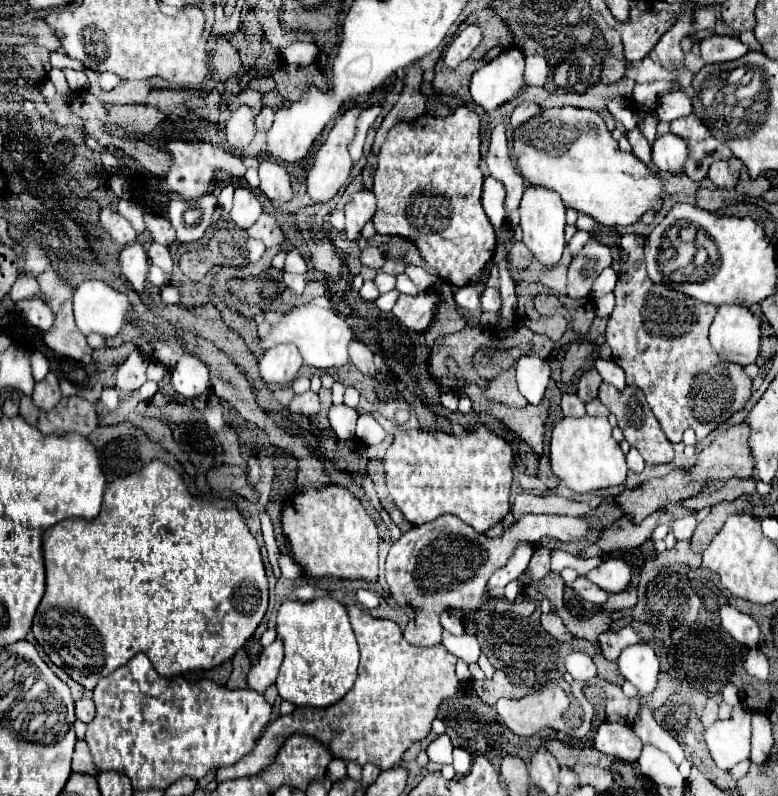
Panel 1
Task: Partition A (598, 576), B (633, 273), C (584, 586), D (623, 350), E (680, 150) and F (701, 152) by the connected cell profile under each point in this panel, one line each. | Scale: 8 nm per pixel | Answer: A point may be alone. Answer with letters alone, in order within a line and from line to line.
A
B D
C
E
F

